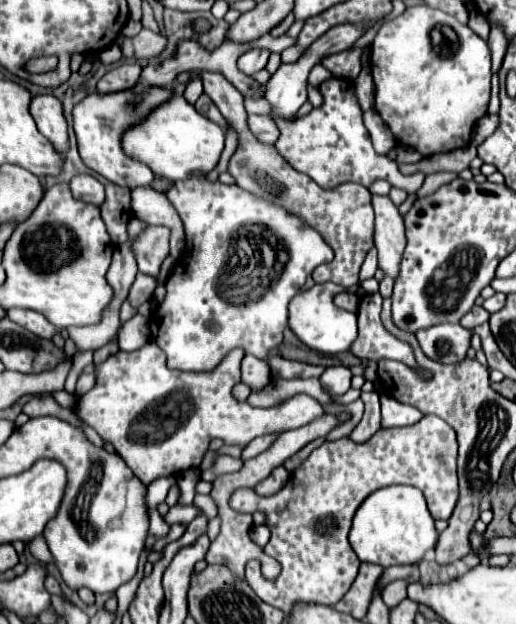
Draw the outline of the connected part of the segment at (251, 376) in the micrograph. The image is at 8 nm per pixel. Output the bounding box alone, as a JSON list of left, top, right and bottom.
[241,355,271,391]

